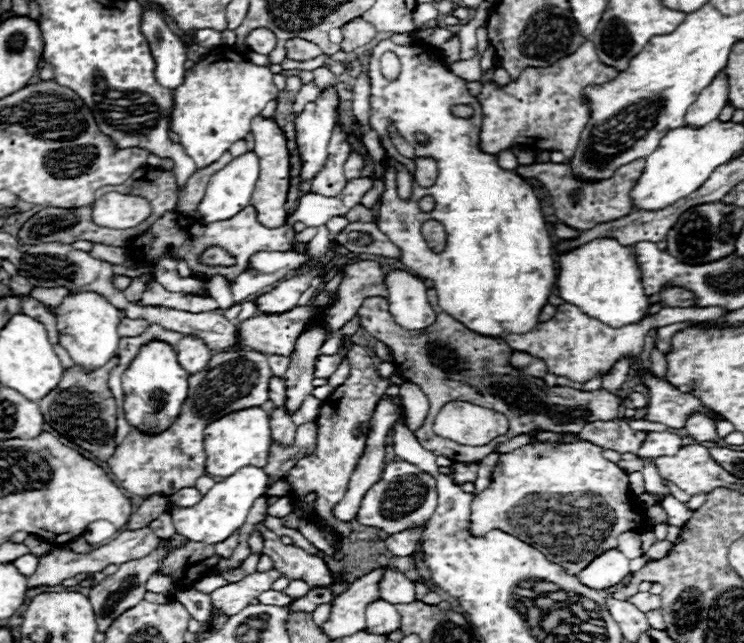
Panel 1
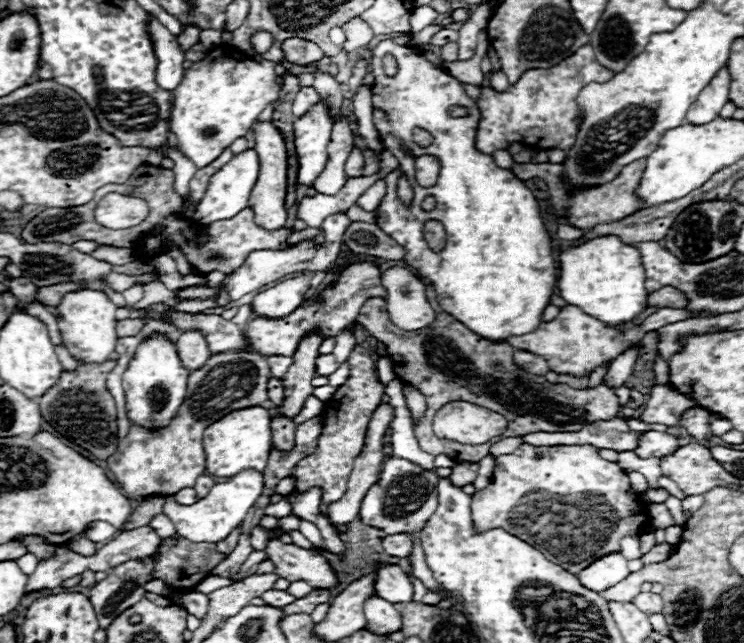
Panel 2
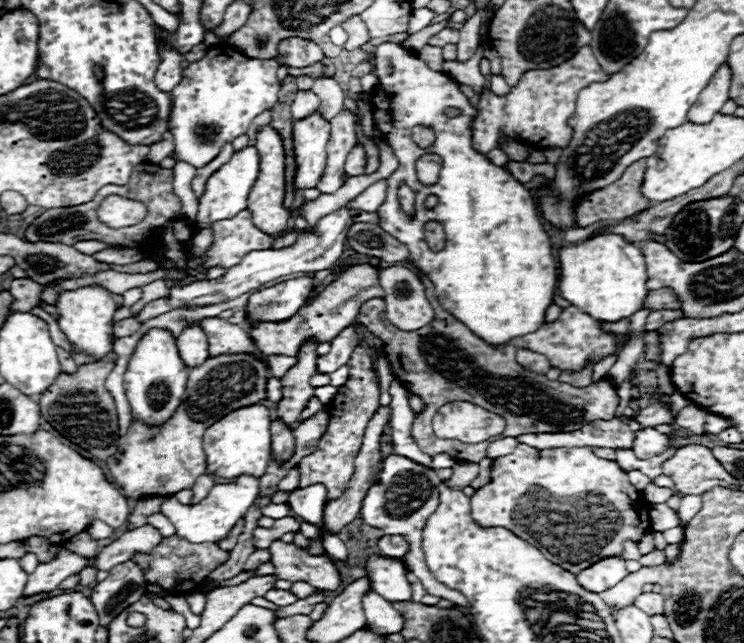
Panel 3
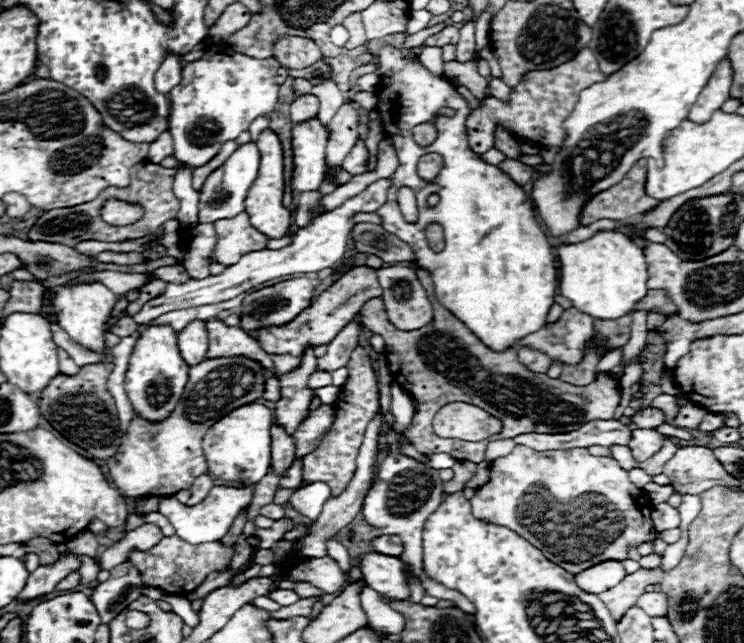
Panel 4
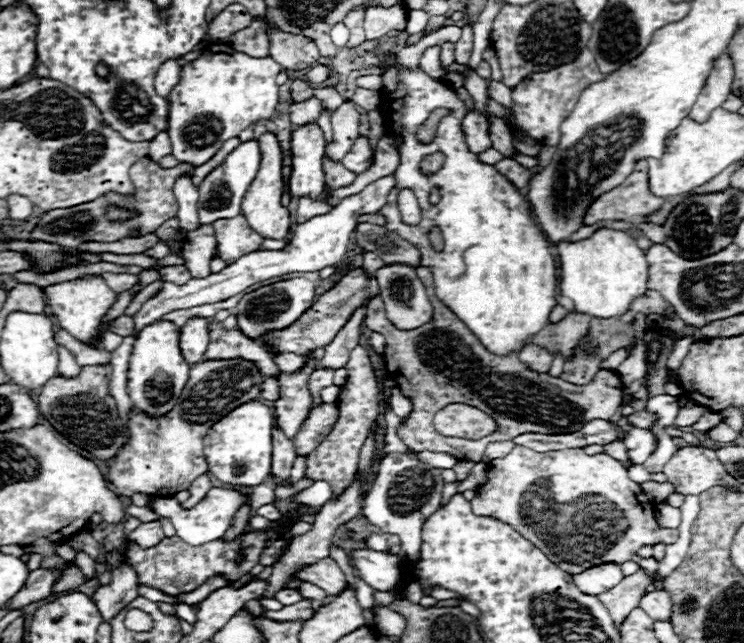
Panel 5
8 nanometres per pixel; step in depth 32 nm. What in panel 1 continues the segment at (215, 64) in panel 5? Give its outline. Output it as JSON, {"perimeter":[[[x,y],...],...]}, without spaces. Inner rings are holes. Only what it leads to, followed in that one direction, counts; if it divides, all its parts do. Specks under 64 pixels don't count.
{"perimeter":[[[230,46],[214,48],[204,60],[186,70],[186,80],[174,90],[174,108],[170,130],[180,136],[184,152],[198,168],[216,162],[236,140],[244,140],[250,132],[250,122],[262,112],[266,102],[278,96],[274,74],[266,66],[254,66]]]}

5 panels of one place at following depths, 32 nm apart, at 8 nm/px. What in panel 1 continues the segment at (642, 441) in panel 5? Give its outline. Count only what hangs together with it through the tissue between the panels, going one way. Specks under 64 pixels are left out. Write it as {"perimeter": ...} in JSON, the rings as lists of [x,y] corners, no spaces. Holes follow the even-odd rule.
{"perimeter":[[[650,432],[638,456],[674,456],[682,448],[682,436],[674,432]]]}

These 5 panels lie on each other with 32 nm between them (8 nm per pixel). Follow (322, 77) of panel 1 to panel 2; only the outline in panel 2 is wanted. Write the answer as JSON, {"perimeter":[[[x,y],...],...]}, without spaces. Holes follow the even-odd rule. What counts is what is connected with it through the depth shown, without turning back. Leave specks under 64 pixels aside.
{"perimeter":[[[318,70],[314,74],[314,88],[318,90],[318,94],[322,98],[330,96],[332,100],[332,114],[336,116],[340,112],[340,106],[342,106],[342,90],[340,90],[340,84],[336,82],[336,78],[324,70]]]}

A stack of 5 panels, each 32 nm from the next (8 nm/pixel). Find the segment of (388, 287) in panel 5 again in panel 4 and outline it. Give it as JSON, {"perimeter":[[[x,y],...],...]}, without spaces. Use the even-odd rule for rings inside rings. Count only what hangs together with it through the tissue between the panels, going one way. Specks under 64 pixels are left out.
{"perimeter":[[[388,266],[388,268],[378,268],[378,278],[380,278],[380,286],[384,290],[382,300],[386,304],[386,314],[388,320],[400,328],[400,330],[418,330],[422,326],[426,326],[428,322],[432,322],[432,304],[426,296],[424,286],[420,284],[416,272],[412,268],[404,268],[404,266]]]}

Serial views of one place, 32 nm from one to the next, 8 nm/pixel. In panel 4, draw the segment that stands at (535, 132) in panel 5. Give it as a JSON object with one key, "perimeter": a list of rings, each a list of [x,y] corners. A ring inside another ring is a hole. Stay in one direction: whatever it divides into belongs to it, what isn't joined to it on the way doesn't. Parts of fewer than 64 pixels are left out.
{"perimeter":[[[590,48],[580,50],[570,62],[564,62],[564,66],[556,66],[552,70],[532,70],[524,74],[520,84],[512,88],[508,102],[486,94],[486,98],[480,102],[480,108],[470,114],[466,122],[470,148],[478,154],[494,148],[494,132],[498,124],[514,138],[528,138],[540,146],[562,146],[566,140],[566,130],[562,128],[562,124],[572,114],[576,96],[580,94],[580,90],[588,88],[588,84],[602,82],[606,78],[608,76],[600,72],[600,66]]]}

